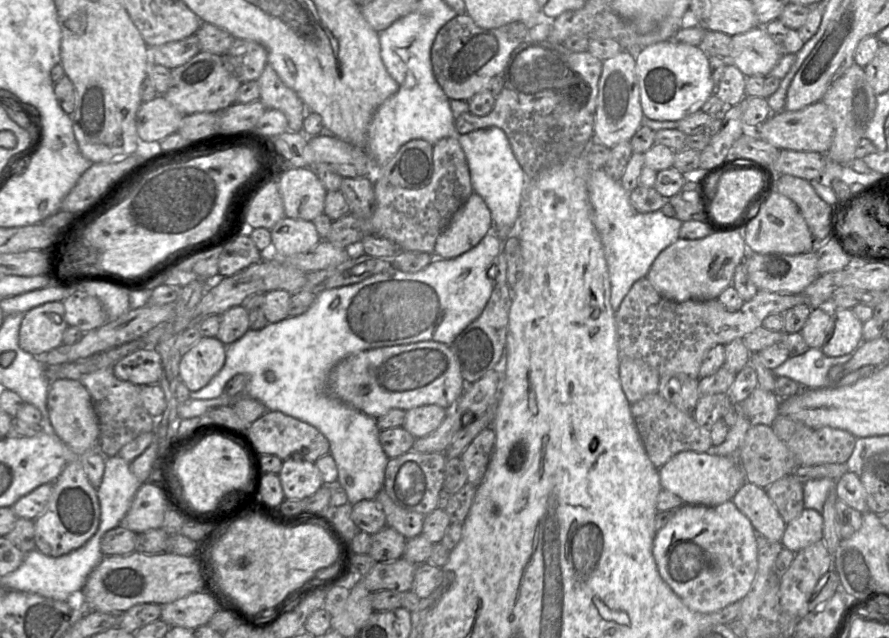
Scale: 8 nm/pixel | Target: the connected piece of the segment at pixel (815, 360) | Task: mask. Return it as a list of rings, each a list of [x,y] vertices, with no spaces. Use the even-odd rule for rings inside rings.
[[[809,348],[801,355],[788,358],[772,372],[775,377],[787,377],[796,381],[804,389],[848,386],[860,379],[859,371],[847,374],[837,382],[830,381],[828,372],[832,366],[847,363],[852,356],[853,353],[828,357],[823,354],[821,349]]]

